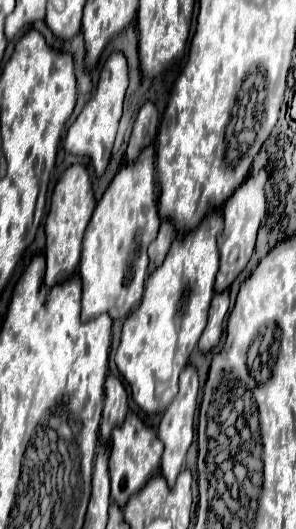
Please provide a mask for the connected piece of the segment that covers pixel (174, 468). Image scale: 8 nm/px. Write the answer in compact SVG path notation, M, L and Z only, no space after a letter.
M189 364L189 366L185 366L185 370L181 372L181 378L179 378L179 394L173 398L169 408L163 412L161 424L157 428L157 436L165 446L163 458L161 458L161 474L169 482L169 486L175 484L175 478L181 472L187 448L193 442L193 418L195 418L195 408L197 408L197 392L199 392L197 370L195 370L195 366Z

